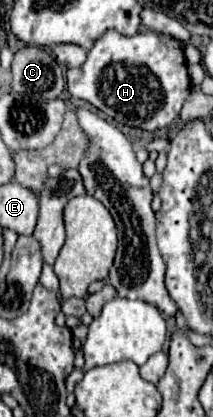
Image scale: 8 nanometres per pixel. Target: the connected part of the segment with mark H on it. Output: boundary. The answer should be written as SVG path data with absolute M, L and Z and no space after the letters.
M108 31L108 35L96 41L96 47L88 51L88 59L82 67L68 69L66 83L74 99L92 103L116 123L150 133L168 129L180 115L180 109L192 91L184 45L170 35L158 35L152 31L142 31L132 39Z

